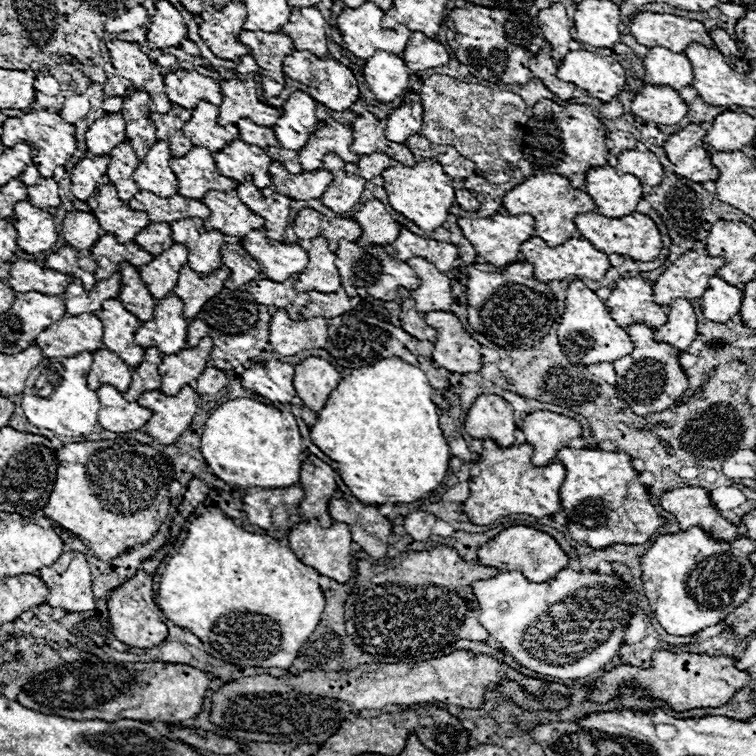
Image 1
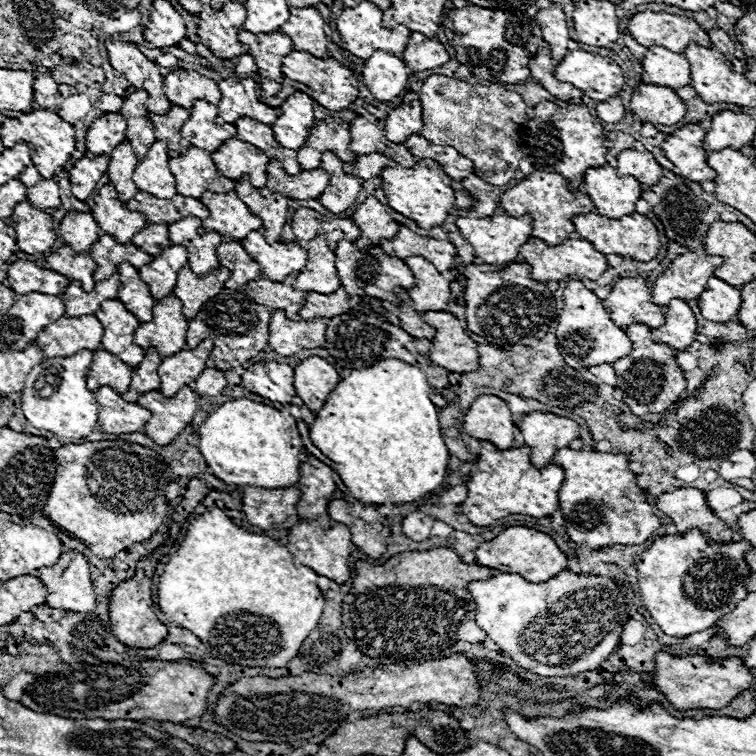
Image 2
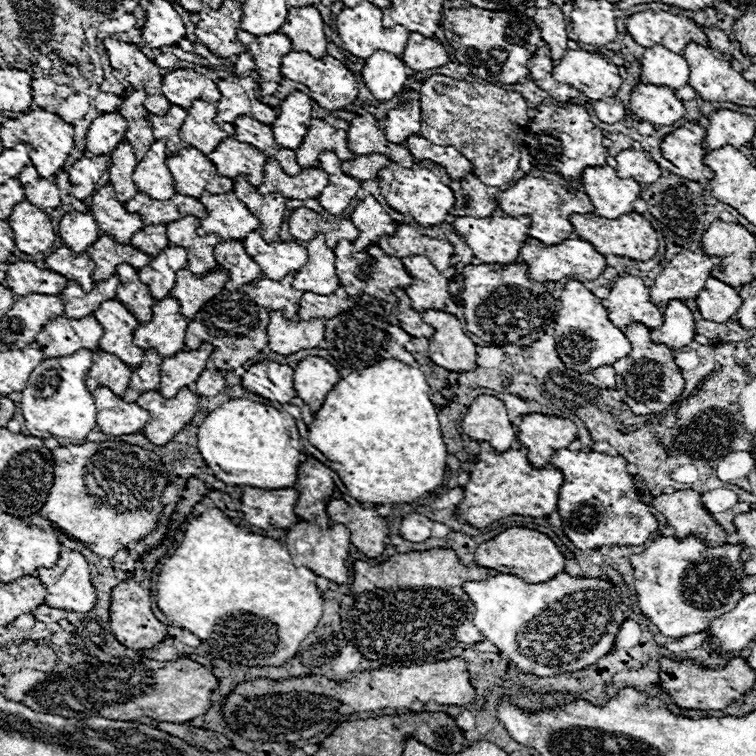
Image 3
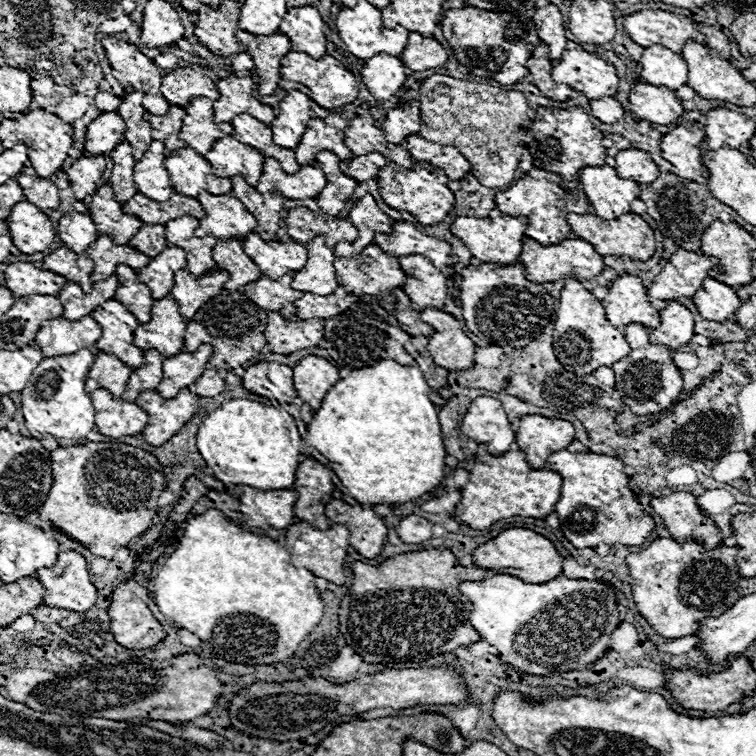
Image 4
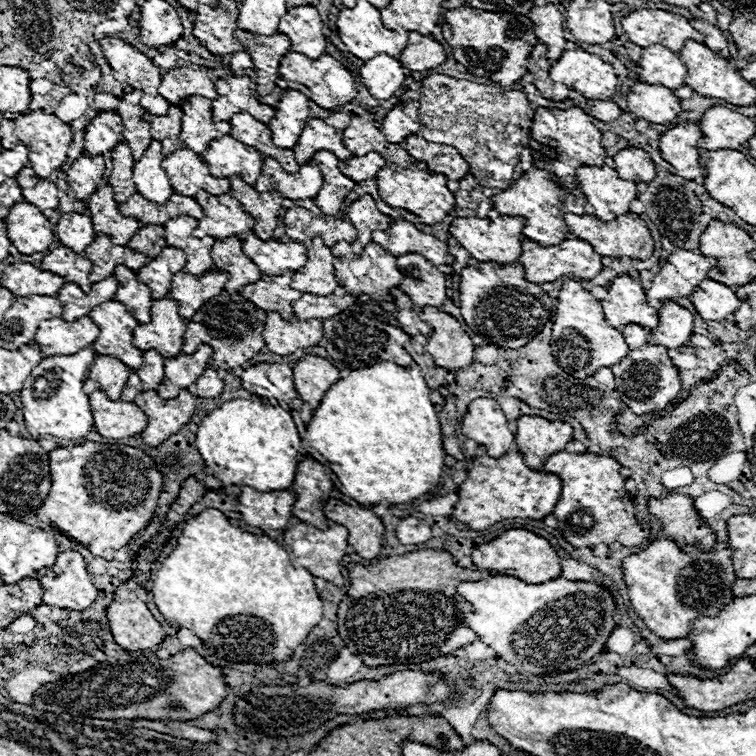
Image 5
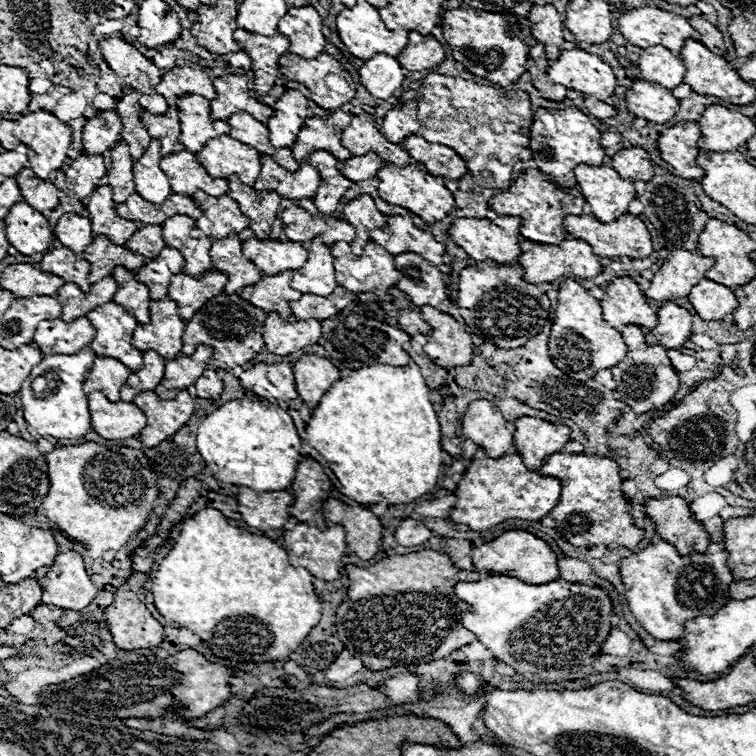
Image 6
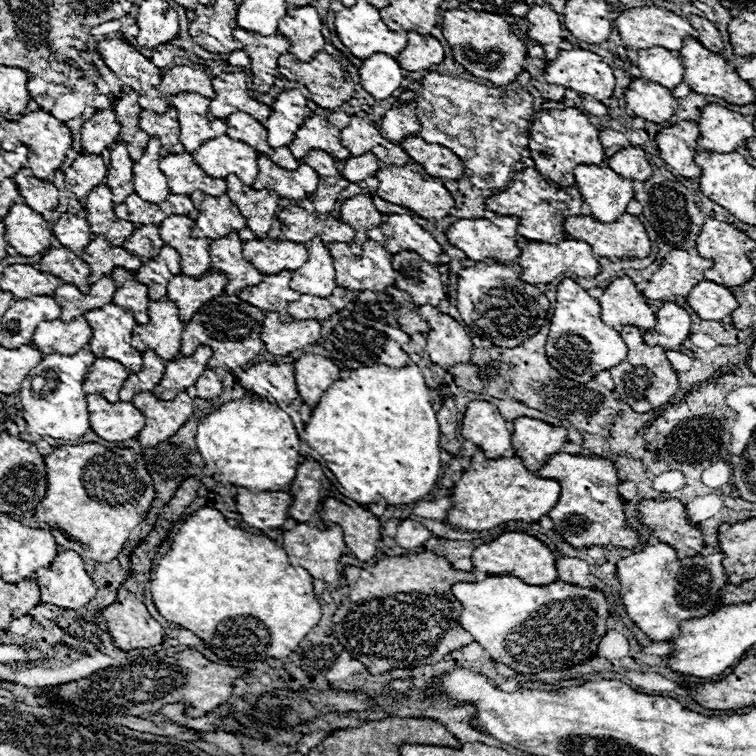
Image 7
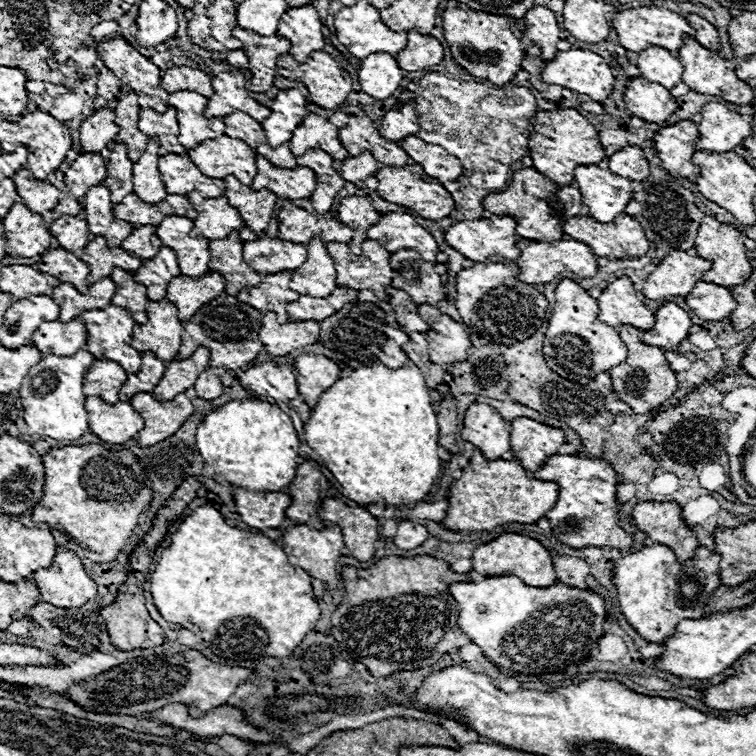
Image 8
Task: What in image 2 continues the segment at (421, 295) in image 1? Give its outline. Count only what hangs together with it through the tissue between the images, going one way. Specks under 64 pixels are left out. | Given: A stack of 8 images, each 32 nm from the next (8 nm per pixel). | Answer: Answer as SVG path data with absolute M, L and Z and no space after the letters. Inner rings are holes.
M412 256L412 260L404 262L416 276L416 288L408 290L410 298L414 300L416 312L424 314L428 310L448 310L450 282L434 268L434 264L428 264L428 260L420 260L420 256Z

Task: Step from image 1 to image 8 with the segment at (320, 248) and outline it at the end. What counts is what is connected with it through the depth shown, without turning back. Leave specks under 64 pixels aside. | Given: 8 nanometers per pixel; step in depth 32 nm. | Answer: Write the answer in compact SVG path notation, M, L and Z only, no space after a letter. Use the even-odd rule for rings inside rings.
M312 238L308 244L308 260L292 272L290 288L298 294L308 294L316 298L326 298L332 294L336 284L334 262L326 252L326 246L320 238Z

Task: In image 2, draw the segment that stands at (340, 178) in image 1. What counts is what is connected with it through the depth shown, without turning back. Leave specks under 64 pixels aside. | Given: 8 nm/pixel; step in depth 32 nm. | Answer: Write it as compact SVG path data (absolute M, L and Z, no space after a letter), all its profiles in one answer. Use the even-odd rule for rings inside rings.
M324 152L322 168L330 174L332 184L328 184L328 188L324 190L324 194L318 200L320 200L320 204L324 208L328 208L334 214L346 212L356 202L356 198L358 198L358 194L362 190L362 184L364 184L362 178L352 176L352 174L348 176L342 170L342 164L344 162L336 154Z

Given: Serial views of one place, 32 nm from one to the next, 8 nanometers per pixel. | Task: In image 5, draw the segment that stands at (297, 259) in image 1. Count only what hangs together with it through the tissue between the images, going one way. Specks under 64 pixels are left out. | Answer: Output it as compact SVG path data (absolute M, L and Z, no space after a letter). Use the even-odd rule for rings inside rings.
M250 234L242 242L244 254L264 272L266 276L282 276L284 272L300 270L308 256L306 246L298 242L278 242L278 240L260 240L256 234Z

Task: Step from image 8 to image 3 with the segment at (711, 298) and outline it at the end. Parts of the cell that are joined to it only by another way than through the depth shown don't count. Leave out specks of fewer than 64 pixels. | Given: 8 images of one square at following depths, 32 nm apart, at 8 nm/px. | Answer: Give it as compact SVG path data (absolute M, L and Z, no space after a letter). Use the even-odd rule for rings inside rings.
M708 278L708 284L704 286L704 292L696 298L698 310L704 320L712 322L728 322L740 308L742 298L738 290L724 284L722 280Z

